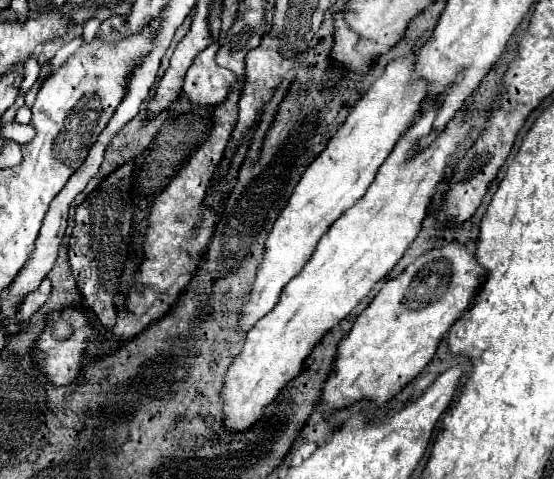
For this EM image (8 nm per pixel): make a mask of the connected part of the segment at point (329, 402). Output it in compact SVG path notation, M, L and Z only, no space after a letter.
M452 240L440 248L432 248L426 254L418 256L402 274L392 280L386 280L382 290L356 318L350 334L338 346L334 370L330 372L322 394L322 402L326 404L326 408L344 408L362 398L372 398L378 404L384 404L394 394L398 394L432 360L440 340L448 334L452 324L470 308L472 298L476 296L484 278L486 270L478 264L476 254L470 250L470 246Z

